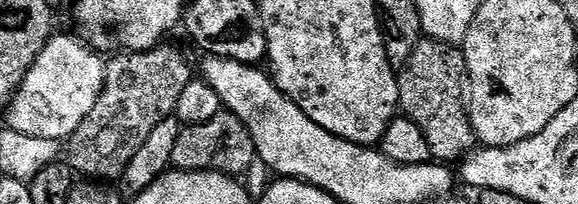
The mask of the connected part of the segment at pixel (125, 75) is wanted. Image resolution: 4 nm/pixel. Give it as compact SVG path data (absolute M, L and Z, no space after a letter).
M168 42L161 43L149 52L134 52L116 56L107 61L104 69L104 89L94 102L94 110L82 121L82 126L74 130L74 134L66 141L66 160L72 165L73 173L82 175L92 182L116 182L123 176L126 166L134 162L134 154L142 150L142 142L150 138L154 126L158 122L169 119L178 106L178 98L182 89L190 86L194 72L188 65L188 60L176 48L171 48Z

